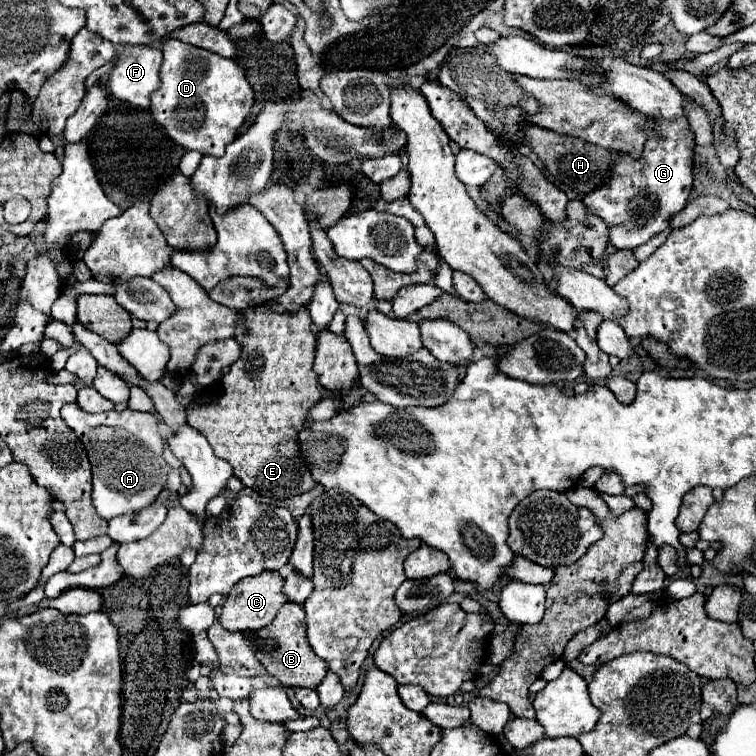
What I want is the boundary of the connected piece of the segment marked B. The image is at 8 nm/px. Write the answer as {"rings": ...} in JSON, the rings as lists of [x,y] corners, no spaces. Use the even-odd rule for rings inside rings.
{"rings":[[[291,601],[285,603],[285,605],[279,609],[277,617],[273,619],[273,623],[269,623],[269,625],[263,627],[263,629],[259,629],[257,635],[259,635],[259,639],[263,639],[263,641],[269,639],[269,643],[273,643],[273,647],[267,647],[267,649],[263,649],[263,651],[259,649],[255,655],[257,655],[257,659],[265,665],[265,669],[267,669],[273,677],[277,677],[277,679],[281,681],[283,687],[309,687],[309,689],[315,689],[315,687],[323,681],[323,677],[325,677],[325,673],[327,673],[327,665],[325,665],[323,659],[319,659],[319,657],[313,653],[311,645],[307,643],[303,605],[291,603]]]}

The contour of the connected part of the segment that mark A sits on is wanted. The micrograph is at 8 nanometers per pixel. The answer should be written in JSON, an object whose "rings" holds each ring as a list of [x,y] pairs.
{"rings":[[[75,403],[61,409],[63,419],[87,447],[87,455],[93,465],[93,505],[103,519],[139,511],[151,505],[165,489],[169,465],[163,459],[163,439],[157,429],[157,417],[153,413],[141,413],[125,409],[123,413],[85,413]]]}

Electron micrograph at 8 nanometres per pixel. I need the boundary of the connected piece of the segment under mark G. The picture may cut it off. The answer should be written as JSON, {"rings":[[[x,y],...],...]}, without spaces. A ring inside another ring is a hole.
{"rings":[[[647,117],[655,127],[647,129],[649,141],[643,151],[643,157],[639,161],[633,161],[629,155],[619,155],[621,161],[617,161],[617,177],[609,177],[607,185],[601,189],[589,193],[585,197],[585,205],[593,209],[611,229],[611,245],[615,249],[635,249],[643,243],[647,243],[651,237],[657,233],[665,231],[669,227],[669,221],[673,219],[675,213],[679,213],[693,187],[693,159],[695,159],[695,141],[689,125],[685,121],[657,121],[655,117]]]}

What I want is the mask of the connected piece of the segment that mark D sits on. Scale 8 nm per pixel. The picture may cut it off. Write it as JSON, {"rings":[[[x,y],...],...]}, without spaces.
{"rings":[[[165,41],[161,89],[157,89],[157,93],[153,93],[151,97],[151,113],[175,143],[203,155],[221,157],[225,153],[225,147],[237,137],[241,125],[245,123],[245,117],[253,107],[253,101],[253,89],[247,83],[243,69],[233,59],[225,59],[203,49],[193,49],[191,45],[181,45],[181,41]]]}

